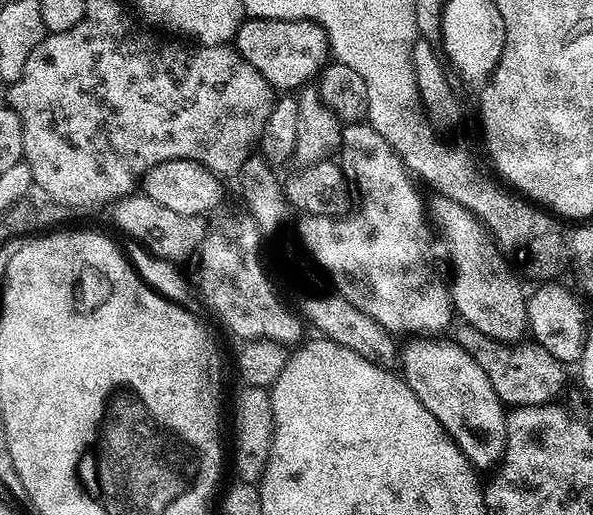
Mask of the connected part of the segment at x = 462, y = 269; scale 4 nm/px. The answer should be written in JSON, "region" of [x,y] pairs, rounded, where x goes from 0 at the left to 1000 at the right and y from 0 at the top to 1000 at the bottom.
{"region":[[[740,381],[730,383],[730,386],[728,400],[725,392],[725,431],[727,437],[734,441],[734,445],[735,439],[739,445],[742,445],[742,454],[745,460],[749,460],[749,478],[752,483],[755,483],[755,501],[759,507],[762,507],[764,540],[762,548],[759,540],[759,569],[762,573],[762,592],[766,596],[767,608],[774,612],[774,616],[777,610],[777,614],[782,616],[777,619],[781,619],[788,631],[806,637],[806,645],[813,645],[823,656],[831,656],[841,664],[853,664],[858,668],[868,668],[879,662],[879,658],[885,654],[887,643],[890,641],[890,583],[887,577],[887,563],[882,563],[882,559],[877,557],[875,544],[870,542],[867,534],[863,534],[863,524],[860,518],[857,518],[855,505],[850,503],[850,499],[853,499],[852,487],[836,476],[836,464],[823,452],[821,439],[818,439],[808,423],[801,423],[801,419],[798,419],[791,408],[779,404],[779,396],[772,396],[757,384],[745,384]]]}

